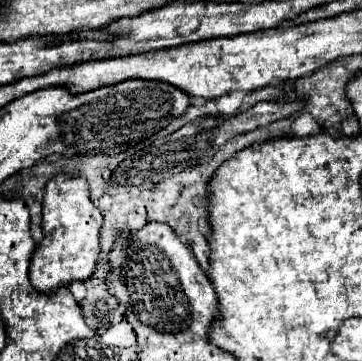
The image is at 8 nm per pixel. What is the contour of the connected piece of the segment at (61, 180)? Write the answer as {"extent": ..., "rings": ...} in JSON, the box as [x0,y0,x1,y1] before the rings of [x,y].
{"extent":[31,173,103,293],"rings":[[[57,173],[49,179],[43,197],[43,239],[31,257],[31,285],[41,293],[53,293],[71,279],[85,281],[91,277],[99,257],[99,229],[103,223],[101,211],[95,207],[87,179],[83,175]]]}

